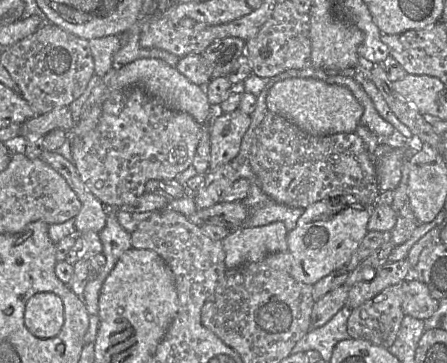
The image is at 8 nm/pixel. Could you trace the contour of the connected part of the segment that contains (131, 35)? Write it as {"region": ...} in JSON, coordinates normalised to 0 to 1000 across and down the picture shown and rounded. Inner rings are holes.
{"region":[[[313,47],[284,88],[273,96],[275,124],[253,154],[253,187],[289,176],[315,160],[353,160],[391,185],[403,160],[376,140],[356,132],[320,132],[313,118],[315,72],[327,47]]]}

